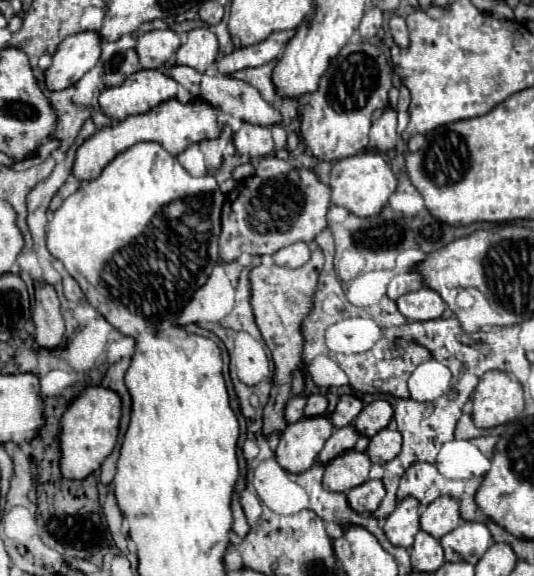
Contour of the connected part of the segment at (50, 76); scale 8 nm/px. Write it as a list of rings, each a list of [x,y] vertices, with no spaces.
[[[79,32],[69,38],[65,38],[51,60],[51,66],[45,70],[45,86],[47,90],[65,90],[73,86],[85,72],[89,72],[101,56],[101,44],[99,44],[99,34],[97,32]]]

